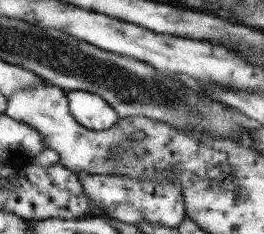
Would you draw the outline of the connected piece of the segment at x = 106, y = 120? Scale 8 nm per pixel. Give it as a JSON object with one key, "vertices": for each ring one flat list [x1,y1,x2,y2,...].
{"vertices":[[74,90,65,95,70,116,90,131,109,129,119,119,116,111,96,94]]}

